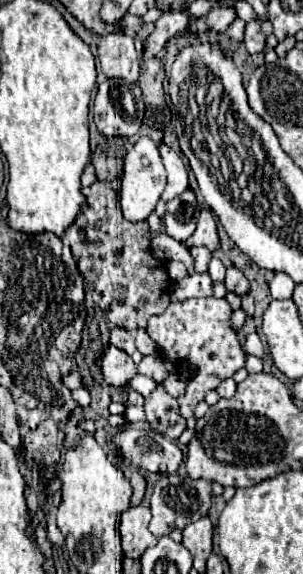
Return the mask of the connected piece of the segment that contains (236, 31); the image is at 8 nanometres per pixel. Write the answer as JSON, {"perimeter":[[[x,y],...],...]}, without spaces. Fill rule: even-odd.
{"perimeter":[[[235,19],[229,29],[225,31],[225,35],[231,39],[231,41],[243,41],[243,31],[245,31],[245,21],[243,19]]]}

